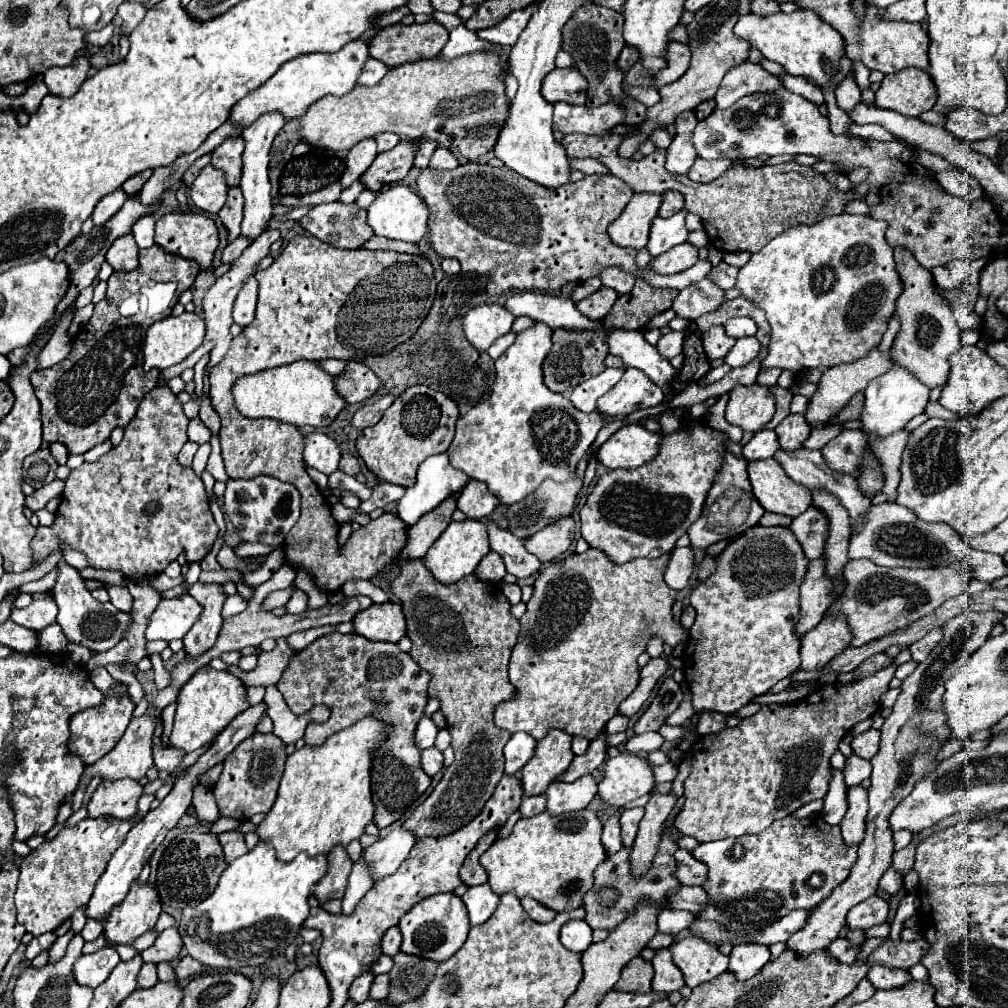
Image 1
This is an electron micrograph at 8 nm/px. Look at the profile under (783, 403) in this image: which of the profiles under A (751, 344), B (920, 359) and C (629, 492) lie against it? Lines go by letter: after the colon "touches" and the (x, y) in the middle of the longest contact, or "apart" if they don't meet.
A: apart
B: apart
C: apart

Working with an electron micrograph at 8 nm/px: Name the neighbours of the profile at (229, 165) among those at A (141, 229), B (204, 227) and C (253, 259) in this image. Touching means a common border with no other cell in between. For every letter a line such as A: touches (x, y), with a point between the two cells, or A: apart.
A: apart
B: apart
C: apart

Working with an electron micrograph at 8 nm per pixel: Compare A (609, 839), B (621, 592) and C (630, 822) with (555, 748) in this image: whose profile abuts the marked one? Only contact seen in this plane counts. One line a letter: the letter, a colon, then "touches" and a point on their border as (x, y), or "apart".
A: apart
B: touches (559, 730)
C: apart

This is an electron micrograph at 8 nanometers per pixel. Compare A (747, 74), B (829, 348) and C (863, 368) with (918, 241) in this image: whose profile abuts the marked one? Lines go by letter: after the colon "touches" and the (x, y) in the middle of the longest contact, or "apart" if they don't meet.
A: touches (748, 94)
B: touches (886, 228)
C: apart

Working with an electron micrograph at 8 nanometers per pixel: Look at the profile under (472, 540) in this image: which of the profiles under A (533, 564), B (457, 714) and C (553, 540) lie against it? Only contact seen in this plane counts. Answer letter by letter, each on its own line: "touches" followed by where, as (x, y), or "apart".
A: touches (488, 537)
B: touches (438, 580)
C: apart

